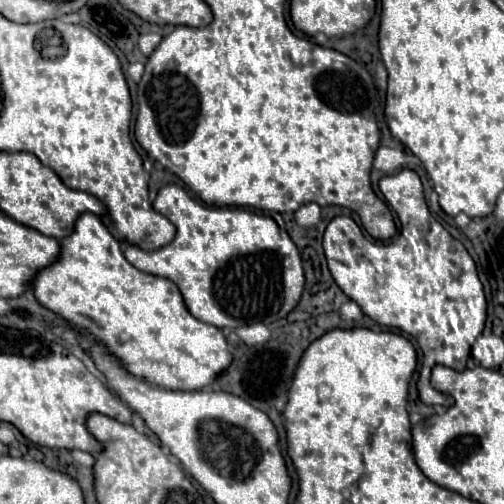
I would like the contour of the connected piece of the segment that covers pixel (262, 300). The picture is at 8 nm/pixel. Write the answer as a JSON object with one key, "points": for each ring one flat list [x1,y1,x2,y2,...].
{"points":[[176,184,160,188,153,202,153,208,172,220,172,224,176,226,176,238,170,244,152,252,144,251,134,244,126,244,124,256,130,264,140,268,142,272,172,280,180,288,190,314,196,316,198,320,218,328,238,328,254,322,272,324,284,318,298,304,304,288,304,270,300,264,302,262,300,252,287,232,283,234,270,216,242,207,220,208,200,204,194,198,190,198,184,188]]}

